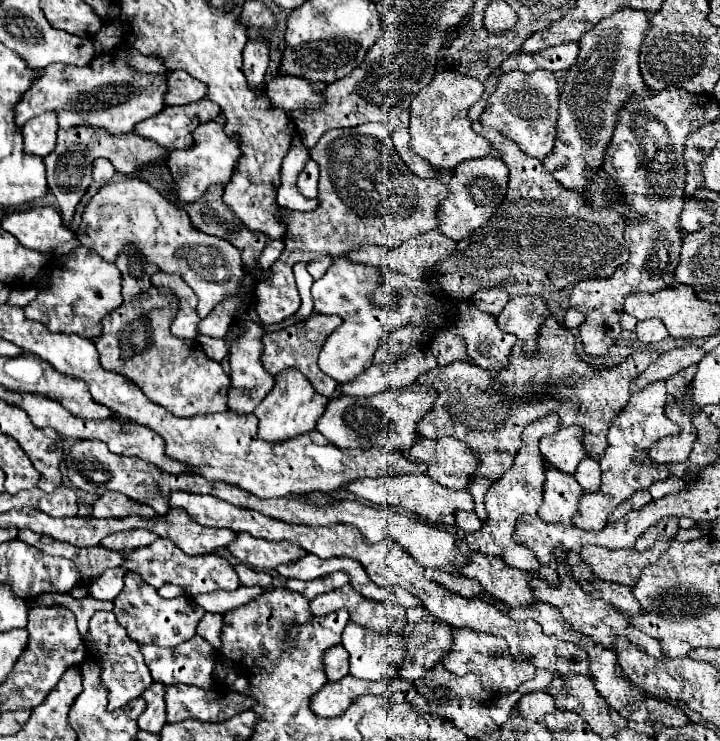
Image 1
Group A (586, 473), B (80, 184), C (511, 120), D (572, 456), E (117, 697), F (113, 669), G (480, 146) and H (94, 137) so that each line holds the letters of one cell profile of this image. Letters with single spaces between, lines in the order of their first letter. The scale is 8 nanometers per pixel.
A
B H
C
D
E F
G

